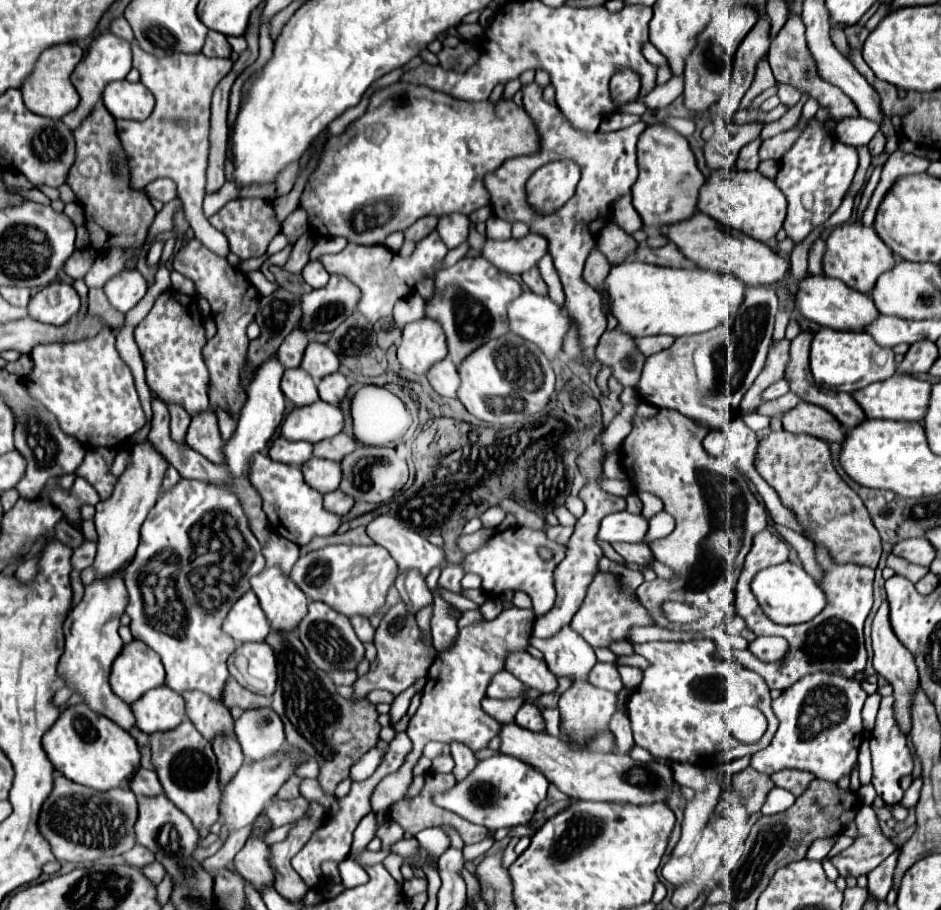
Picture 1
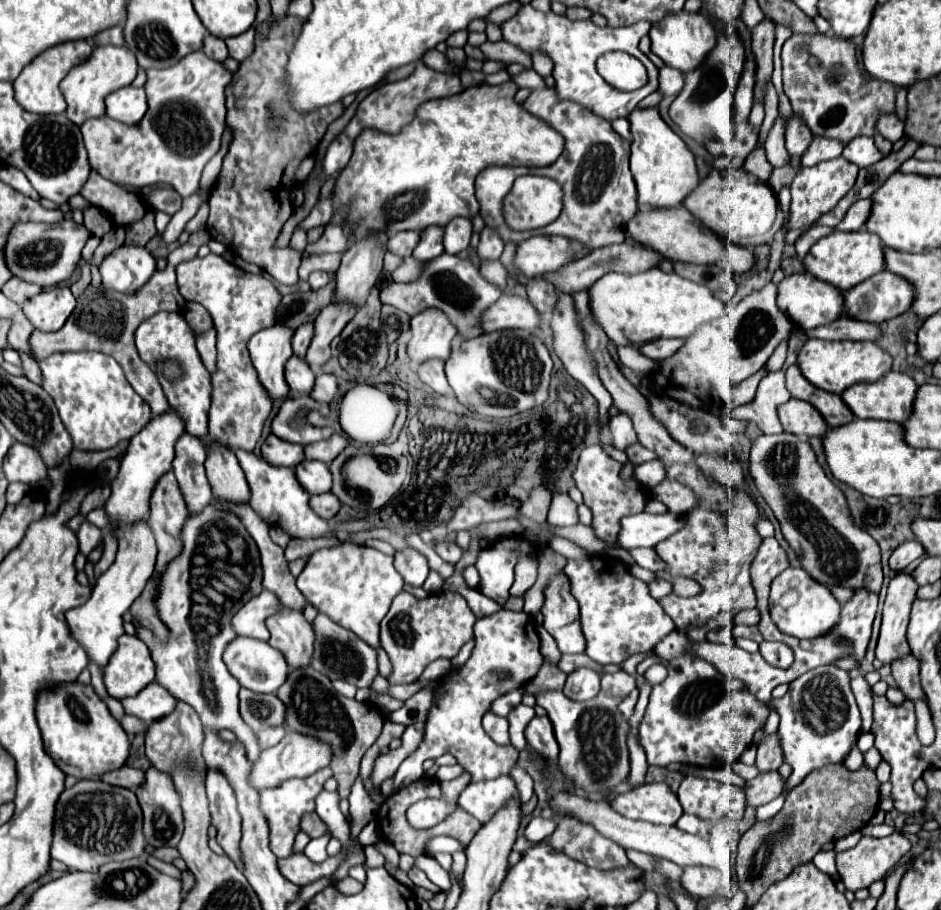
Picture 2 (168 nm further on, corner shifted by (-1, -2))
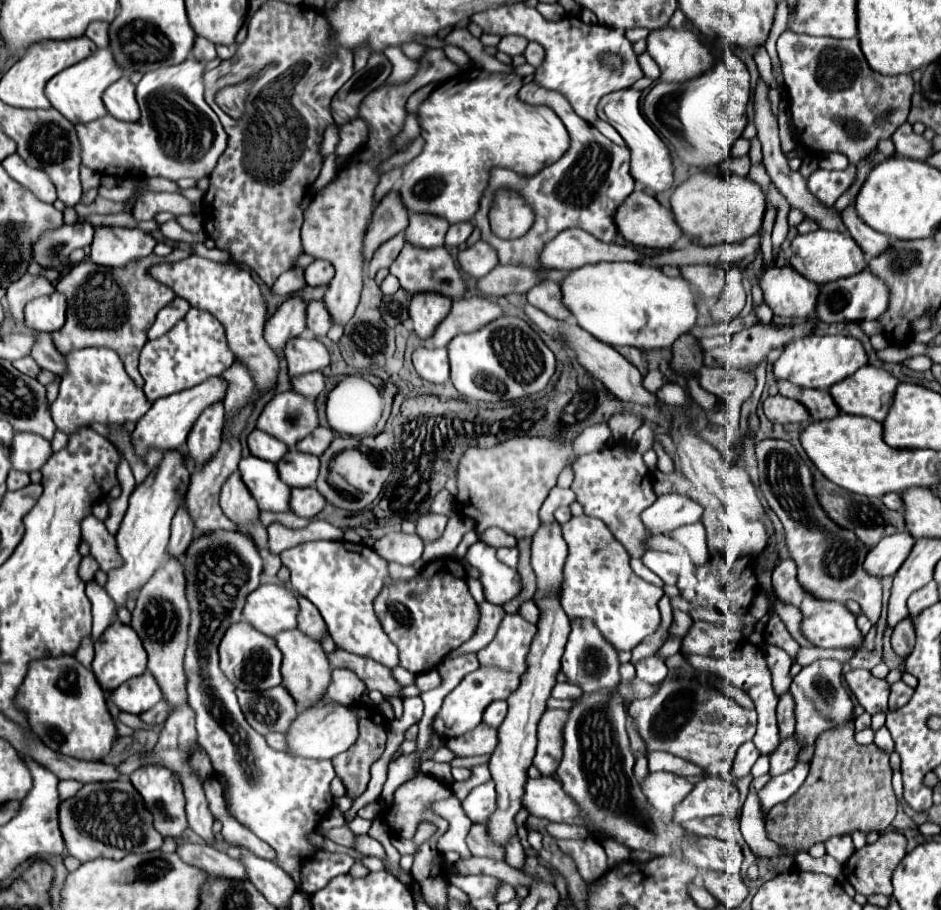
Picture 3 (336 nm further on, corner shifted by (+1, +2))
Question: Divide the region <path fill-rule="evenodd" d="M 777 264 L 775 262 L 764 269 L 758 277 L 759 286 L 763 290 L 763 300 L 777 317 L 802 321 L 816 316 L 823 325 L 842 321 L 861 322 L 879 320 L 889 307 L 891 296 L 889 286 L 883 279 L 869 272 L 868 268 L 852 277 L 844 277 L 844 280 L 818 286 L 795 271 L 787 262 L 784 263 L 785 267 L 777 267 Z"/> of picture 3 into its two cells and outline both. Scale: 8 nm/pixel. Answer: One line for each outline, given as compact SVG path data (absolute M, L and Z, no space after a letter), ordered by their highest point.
M777 262L764 269L759 278L759 286L763 290L763 300L772 309L777 317L789 318L794 321L802 321L815 316L815 308L820 293L820 286L803 277L795 271L787 262L785 267L777 267Z
M866 268L864 272L857 273L852 277L844 277L844 280L832 281L832 283L821 285L815 316L820 319L823 325L842 321L879 320L879 317L889 307L890 296L891 292L889 292L887 283Z

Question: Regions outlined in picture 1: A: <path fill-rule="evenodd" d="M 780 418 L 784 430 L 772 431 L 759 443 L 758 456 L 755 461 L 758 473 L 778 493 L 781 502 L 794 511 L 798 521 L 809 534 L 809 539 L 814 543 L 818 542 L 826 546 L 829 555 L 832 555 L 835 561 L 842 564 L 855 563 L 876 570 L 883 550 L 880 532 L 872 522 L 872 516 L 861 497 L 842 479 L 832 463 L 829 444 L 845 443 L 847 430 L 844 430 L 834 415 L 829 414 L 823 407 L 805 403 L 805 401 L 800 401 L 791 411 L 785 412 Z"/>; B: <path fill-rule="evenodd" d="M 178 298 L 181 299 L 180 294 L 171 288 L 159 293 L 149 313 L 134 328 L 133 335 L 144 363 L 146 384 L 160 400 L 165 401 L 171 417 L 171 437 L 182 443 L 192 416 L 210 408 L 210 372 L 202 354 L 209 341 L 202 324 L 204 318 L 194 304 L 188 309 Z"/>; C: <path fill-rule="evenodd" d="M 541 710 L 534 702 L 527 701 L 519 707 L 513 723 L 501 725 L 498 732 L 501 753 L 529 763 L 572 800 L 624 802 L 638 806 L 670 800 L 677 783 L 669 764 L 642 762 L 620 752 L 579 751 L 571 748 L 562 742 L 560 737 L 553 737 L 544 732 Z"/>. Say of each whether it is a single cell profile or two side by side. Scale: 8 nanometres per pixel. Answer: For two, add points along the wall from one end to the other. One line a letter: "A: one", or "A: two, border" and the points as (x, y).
A: two, border (784, 430), (794, 433), (804, 432), (811, 434), (818, 438), (823, 438), (828, 444)
B: two, border (165, 403), (177, 402), (191, 416)
C: two, border (514, 722), (530, 730), (543, 732)

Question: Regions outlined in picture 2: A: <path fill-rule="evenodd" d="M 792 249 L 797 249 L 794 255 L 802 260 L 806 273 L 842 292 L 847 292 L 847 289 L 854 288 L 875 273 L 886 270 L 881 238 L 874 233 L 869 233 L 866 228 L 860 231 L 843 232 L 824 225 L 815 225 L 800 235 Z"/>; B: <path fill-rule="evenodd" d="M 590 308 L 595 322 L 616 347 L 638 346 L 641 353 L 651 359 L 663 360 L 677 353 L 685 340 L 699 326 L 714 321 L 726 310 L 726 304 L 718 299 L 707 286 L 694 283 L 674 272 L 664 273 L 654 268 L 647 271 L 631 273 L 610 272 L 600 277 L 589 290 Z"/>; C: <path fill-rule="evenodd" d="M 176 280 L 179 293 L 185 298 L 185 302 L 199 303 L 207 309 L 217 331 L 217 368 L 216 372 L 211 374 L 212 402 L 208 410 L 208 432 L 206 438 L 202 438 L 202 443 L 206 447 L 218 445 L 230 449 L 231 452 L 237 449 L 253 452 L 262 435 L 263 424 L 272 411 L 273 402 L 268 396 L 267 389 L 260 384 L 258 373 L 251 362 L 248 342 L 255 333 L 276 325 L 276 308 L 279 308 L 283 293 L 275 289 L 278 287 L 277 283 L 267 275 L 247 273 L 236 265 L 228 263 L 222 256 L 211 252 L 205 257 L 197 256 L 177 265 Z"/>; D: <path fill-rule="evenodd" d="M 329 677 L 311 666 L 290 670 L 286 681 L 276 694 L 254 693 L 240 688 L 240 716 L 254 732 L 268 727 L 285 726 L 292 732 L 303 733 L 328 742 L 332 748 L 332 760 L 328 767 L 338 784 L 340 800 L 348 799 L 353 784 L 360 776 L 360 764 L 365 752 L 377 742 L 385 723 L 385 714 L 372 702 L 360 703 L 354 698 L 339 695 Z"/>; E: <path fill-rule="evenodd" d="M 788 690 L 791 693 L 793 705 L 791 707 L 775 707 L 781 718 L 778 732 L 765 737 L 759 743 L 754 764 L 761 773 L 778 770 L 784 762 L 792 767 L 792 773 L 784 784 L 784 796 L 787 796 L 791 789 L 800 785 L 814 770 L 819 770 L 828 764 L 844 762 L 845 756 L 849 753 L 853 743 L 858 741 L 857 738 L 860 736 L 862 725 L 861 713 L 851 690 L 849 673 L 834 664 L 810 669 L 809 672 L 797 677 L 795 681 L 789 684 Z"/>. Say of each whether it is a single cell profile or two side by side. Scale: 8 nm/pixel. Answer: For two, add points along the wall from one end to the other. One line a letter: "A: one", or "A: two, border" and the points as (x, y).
A: two, border (833, 230), (819, 238), (800, 258)
B: two, border (684, 340), (677, 337), (663, 337), (652, 341), (649, 340), (638, 346)
C: one
D: two, border (276, 694), (283, 704), (284, 725)
E: two, border (778, 732), (779, 746), (782, 749), (784, 761)

